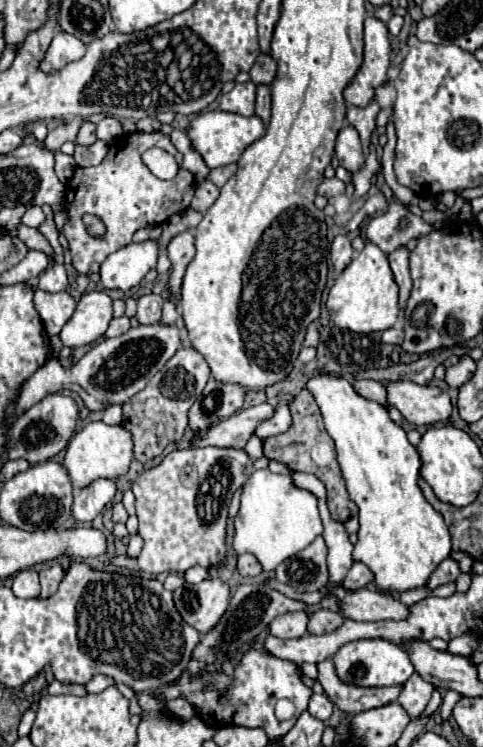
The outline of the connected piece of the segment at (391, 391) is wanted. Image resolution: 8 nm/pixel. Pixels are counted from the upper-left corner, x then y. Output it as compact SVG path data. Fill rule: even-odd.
M390 382L386 390L388 404L398 408L414 426L430 426L450 420L452 402L448 392L442 388L420 386L414 382Z

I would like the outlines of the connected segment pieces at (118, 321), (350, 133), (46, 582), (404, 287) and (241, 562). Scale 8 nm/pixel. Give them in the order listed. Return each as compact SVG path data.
M122 316L122 318L114 318L114 320L112 320L112 324L108 326L108 330L106 330L104 338L120 336L120 334L124 334L128 328L130 328L130 320L128 320L126 316Z
M344 126L336 136L334 150L340 160L340 166L344 166L348 172L356 172L362 168L364 154L362 154L362 144L360 144L356 128Z
M54 562L54 564L48 564L40 570L40 584L42 584L42 592L40 592L40 598L46 600L48 596L52 596L60 584L60 580L64 578L64 568Z
M400 246L396 248L394 252L388 254L388 260L390 260L390 268L394 272L394 278L396 278L396 284L400 286L400 308L406 306L406 300L410 296L410 290L412 290L412 278L410 278L410 270L408 270L408 248L406 246Z
M244 554L238 558L238 572L242 576L258 576L262 572L262 566L260 562L256 560L256 556L252 554Z

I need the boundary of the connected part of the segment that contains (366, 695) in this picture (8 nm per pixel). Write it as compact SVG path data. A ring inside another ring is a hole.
M324 660L318 664L318 682L326 690L328 698L348 716L354 716L358 712L380 708L390 702L394 702L400 694L400 686L390 688L358 688L348 686L338 680L334 664L330 660Z

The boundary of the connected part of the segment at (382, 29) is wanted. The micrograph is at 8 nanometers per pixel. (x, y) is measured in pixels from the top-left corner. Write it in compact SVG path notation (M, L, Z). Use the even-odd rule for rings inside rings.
M370 16L364 22L364 62L344 90L346 104L364 108L374 98L374 90L386 82L388 66L390 66L388 28L384 22Z

